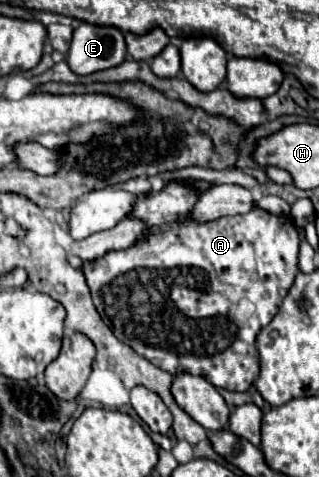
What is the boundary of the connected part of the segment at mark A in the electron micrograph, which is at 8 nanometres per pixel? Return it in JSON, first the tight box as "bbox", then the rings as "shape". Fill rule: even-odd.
{"bbox":[83,183,299,391],"shape":[[[175,183],[147,197],[139,197],[133,215],[145,219],[155,235],[131,249],[109,251],[101,259],[85,263],[83,273],[105,325],[141,357],[171,375],[201,375],[215,387],[247,391],[259,373],[255,347],[257,333],[277,315],[285,293],[289,293],[299,273],[299,231],[289,217],[273,215],[263,209],[251,209],[249,213],[235,217],[221,217],[211,223],[189,223],[185,217],[195,201],[197,191],[191,185]],[[241,299],[255,305],[255,313],[245,321],[237,317],[237,305]]]}

